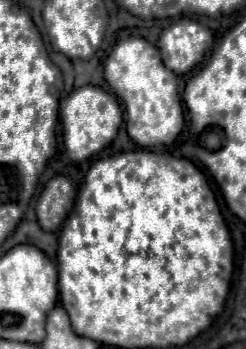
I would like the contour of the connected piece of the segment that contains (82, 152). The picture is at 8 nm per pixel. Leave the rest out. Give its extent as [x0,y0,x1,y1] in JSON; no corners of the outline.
[60,85,122,161]

